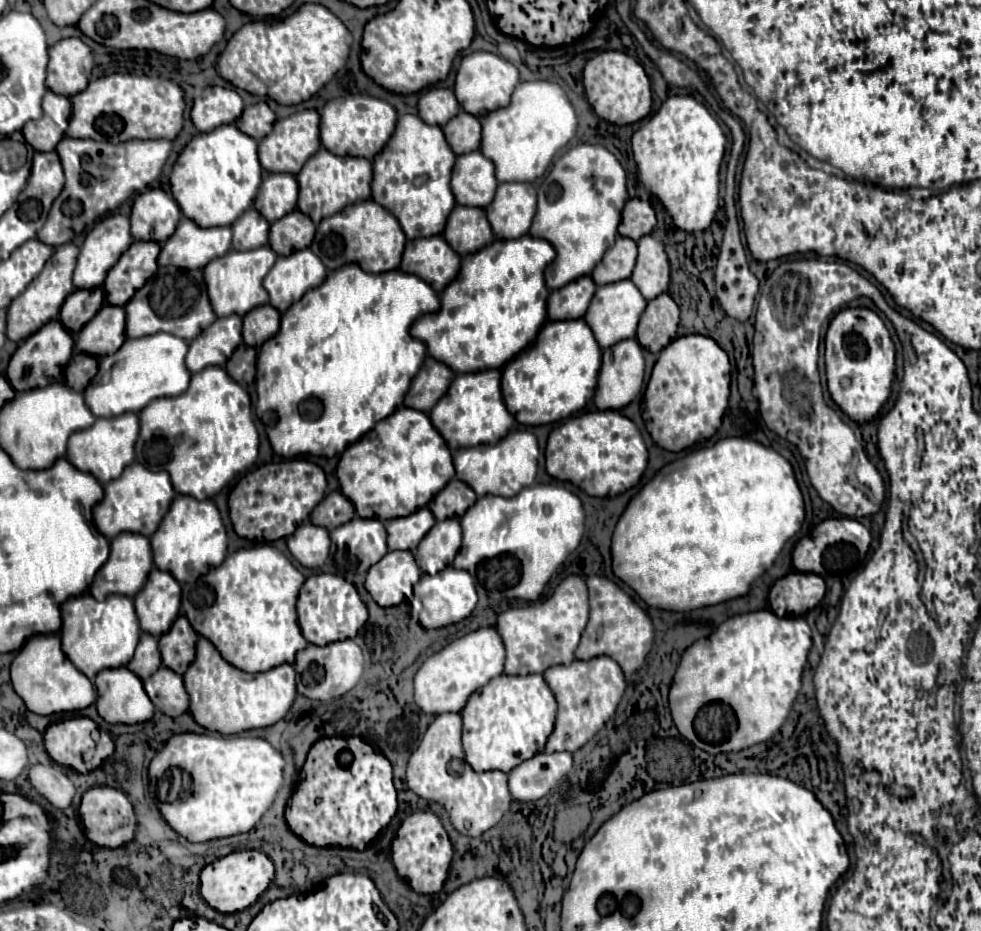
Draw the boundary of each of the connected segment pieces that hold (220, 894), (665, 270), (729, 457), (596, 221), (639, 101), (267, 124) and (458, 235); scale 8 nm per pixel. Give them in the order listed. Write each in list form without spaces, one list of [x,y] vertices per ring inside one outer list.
[[[239,850],[231,852],[213,864],[205,866],[201,872],[201,896],[211,904],[211,908],[233,914],[249,908],[257,902],[257,898],[269,888],[275,878],[275,866],[261,850]]]
[[[643,236],[639,242],[639,256],[635,270],[631,274],[631,282],[639,288],[645,300],[653,300],[655,296],[667,292],[669,286],[669,260],[663,250],[663,244],[653,236]]]
[[[723,438],[719,442],[715,442],[709,448],[699,448],[689,452],[687,456],[671,462],[667,468],[663,468],[661,472],[657,472],[657,476],[653,480],[649,480],[639,494],[635,494],[631,498],[631,502],[627,504],[625,512],[621,514],[615,532],[613,532],[613,542],[611,542],[611,556],[613,556],[613,574],[623,580],[629,588],[633,588],[649,606],[653,608],[661,608],[661,610],[671,610],[671,612],[687,612],[687,610],[695,610],[695,608],[703,608],[703,606],[713,606],[731,598],[739,598],[745,596],[749,592],[749,586],[755,578],[759,578],[779,556],[783,544],[795,536],[801,530],[801,524],[805,520],[805,508],[803,508],[803,496],[801,490],[797,486],[797,480],[793,476],[793,468],[791,464],[777,454],[771,448],[765,448],[763,444],[749,440],[749,438]]]
[[[579,144],[567,150],[539,186],[539,204],[529,234],[547,240],[557,256],[545,272],[549,290],[563,288],[579,276],[587,276],[617,238],[617,224],[627,202],[625,170],[603,146]]]
[[[609,50],[601,52],[585,64],[583,70],[585,94],[595,114],[613,124],[633,124],[645,118],[651,110],[651,86],[645,70],[627,54]]]
[[[259,102],[259,104],[247,106],[239,116],[239,120],[235,122],[235,126],[247,136],[251,136],[253,140],[261,140],[271,132],[273,122],[275,122],[275,114],[271,112],[271,108],[265,102]]]
[[[455,206],[445,232],[445,240],[459,252],[461,256],[477,252],[479,248],[493,242],[493,232],[483,208],[469,208],[469,206]]]

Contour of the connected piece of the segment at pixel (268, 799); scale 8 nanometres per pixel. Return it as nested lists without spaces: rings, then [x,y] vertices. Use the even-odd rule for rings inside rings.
[[[175,734],[157,752],[149,766],[151,794],[157,796],[155,780],[163,780],[169,768],[181,768],[191,774],[193,790],[187,798],[177,796],[173,802],[159,800],[157,806],[167,824],[189,842],[209,842],[225,836],[249,832],[273,804],[283,784],[285,760],[263,738],[245,736],[209,736],[209,734]]]

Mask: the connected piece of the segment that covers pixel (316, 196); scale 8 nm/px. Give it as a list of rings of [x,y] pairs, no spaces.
[[[321,148],[301,168],[301,172],[297,174],[297,182],[299,182],[299,204],[297,204],[299,210],[311,216],[315,224],[319,224],[323,218],[339,212],[347,204],[371,198],[371,162],[367,158],[341,158]]]

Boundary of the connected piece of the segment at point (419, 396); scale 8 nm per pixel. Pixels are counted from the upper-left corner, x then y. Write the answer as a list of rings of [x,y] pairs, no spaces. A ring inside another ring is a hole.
[[[427,356],[415,380],[411,382],[411,388],[405,396],[405,406],[427,414],[437,404],[437,400],[447,392],[453,378],[455,374],[449,366]]]

